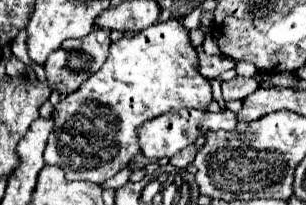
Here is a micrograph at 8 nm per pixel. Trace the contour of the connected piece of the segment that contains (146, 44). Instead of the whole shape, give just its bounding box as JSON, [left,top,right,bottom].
[45,18,211,184]

